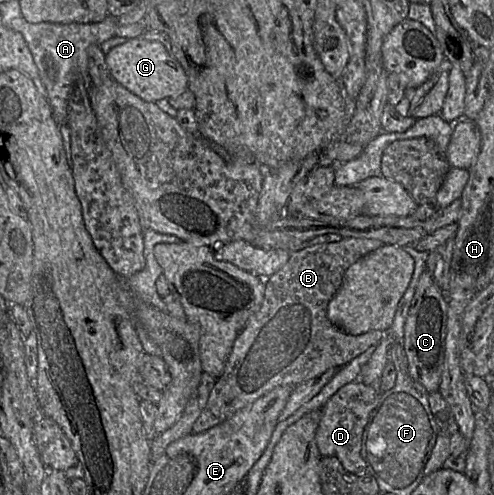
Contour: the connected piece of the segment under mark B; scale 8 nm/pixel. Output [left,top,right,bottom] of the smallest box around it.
[192,237,386,433]

